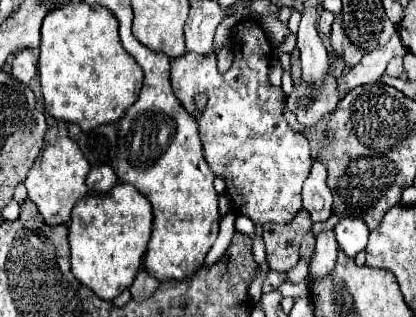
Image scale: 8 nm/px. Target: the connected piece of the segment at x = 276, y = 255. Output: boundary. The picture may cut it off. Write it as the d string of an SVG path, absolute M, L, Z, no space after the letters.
M301 208L289 224L263 224L263 242L267 266L275 272L289 272L299 262L299 244L303 232L311 228L311 216Z

